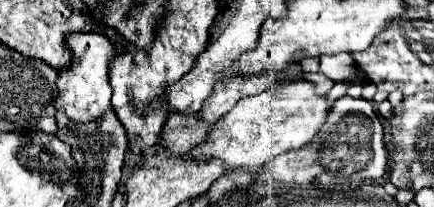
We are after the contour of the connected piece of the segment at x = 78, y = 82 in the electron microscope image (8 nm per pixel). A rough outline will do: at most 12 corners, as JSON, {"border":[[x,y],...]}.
{"border":[[71,36],[55,110],[75,124],[113,110],[105,36]]}

